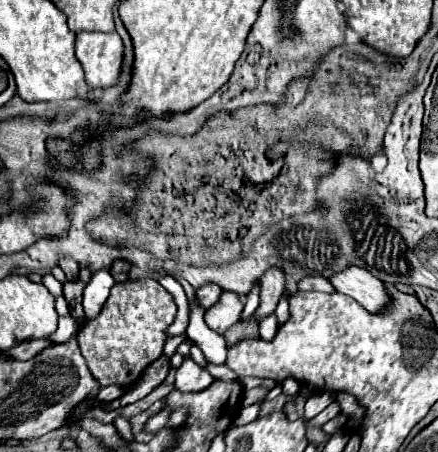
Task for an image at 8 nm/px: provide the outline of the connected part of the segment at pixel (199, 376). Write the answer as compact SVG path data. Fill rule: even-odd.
M187 358L181 368L177 368L177 374L175 374L175 388L181 390L181 392L201 392L205 390L215 378L199 368L191 358Z

